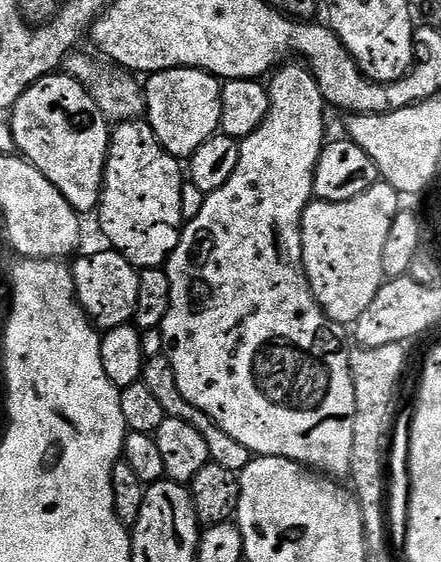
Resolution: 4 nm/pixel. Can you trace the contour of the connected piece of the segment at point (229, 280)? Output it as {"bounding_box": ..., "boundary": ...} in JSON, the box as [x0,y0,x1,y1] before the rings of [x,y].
{"bounding_box":[162,62,356,478],"boundary":[[[286,62],[274,69],[268,80],[270,105],[267,116],[259,127],[240,144],[240,162],[236,162],[236,170],[232,170],[232,178],[220,186],[220,190],[209,193],[200,206],[200,214],[196,218],[185,221],[182,237],[176,250],[166,261],[164,267],[168,274],[168,282],[172,286],[172,294],[168,302],[168,314],[162,323],[162,337],[166,343],[164,354],[172,362],[172,370],[176,374],[176,386],[180,394],[192,406],[199,408],[224,434],[236,438],[240,446],[248,446],[254,456],[283,456],[298,464],[305,464],[311,470],[317,470],[330,478],[346,478],[350,475],[352,460],[352,430],[354,429],[354,411],[356,410],[356,390],[350,377],[350,352],[346,348],[347,329],[330,320],[324,310],[314,301],[310,283],[302,261],[302,215],[304,210],[315,199],[314,171],[324,145],[326,136],[326,112],[328,105],[320,94],[320,86],[305,63]]]}

